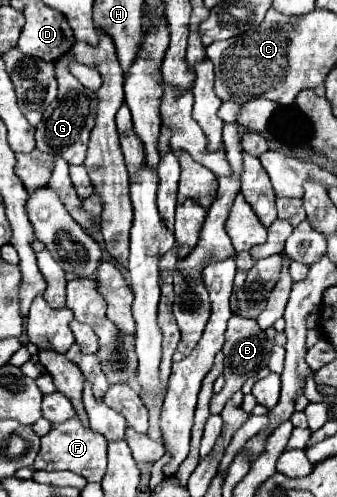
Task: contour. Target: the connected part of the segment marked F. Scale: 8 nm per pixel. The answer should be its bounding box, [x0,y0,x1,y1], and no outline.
[34,417,106,481]

